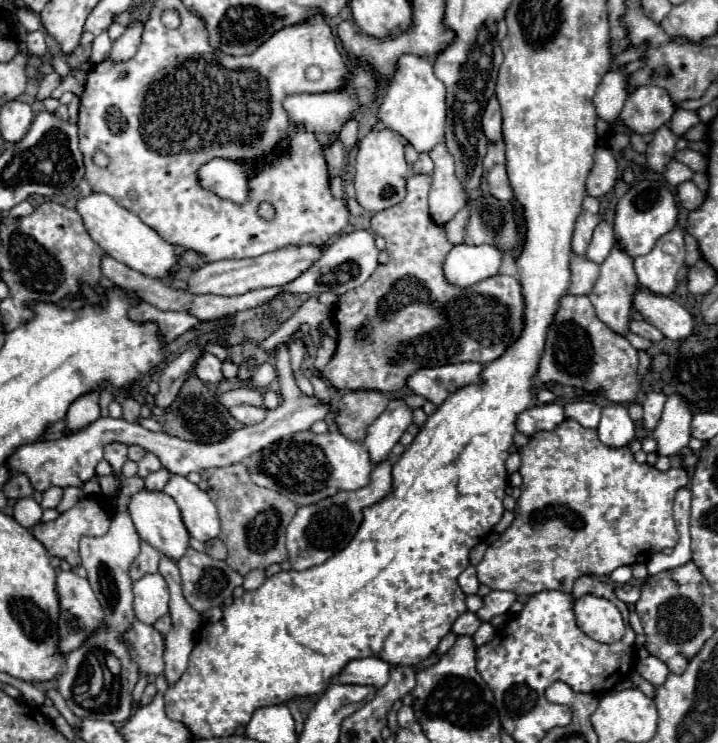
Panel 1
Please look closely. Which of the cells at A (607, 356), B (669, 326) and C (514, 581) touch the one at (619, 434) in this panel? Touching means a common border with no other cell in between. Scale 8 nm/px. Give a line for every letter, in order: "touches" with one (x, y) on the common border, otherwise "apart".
A: touches (616, 403)
B: apart
C: touches (605, 444)

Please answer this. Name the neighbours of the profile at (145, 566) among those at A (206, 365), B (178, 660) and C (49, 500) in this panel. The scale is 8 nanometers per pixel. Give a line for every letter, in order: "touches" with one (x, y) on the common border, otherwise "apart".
A: apart
B: touches (158, 563)
C: apart

